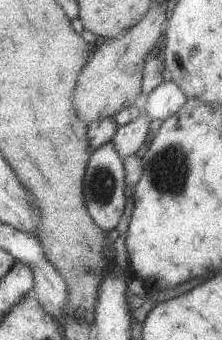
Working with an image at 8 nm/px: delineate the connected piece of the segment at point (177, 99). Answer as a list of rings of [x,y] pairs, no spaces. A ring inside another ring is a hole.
[[[173,81],[162,82],[152,92],[146,94],[143,112],[151,119],[161,121],[169,118],[180,106],[186,102],[187,97],[178,89]]]

